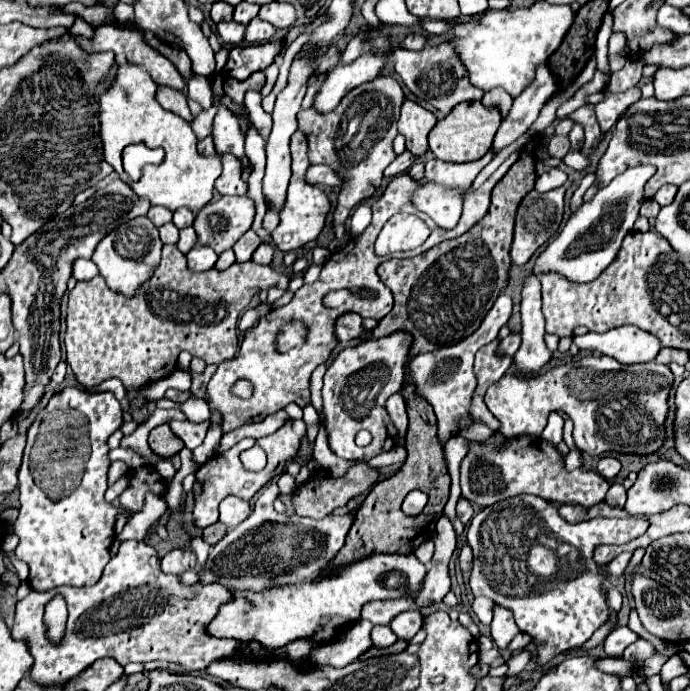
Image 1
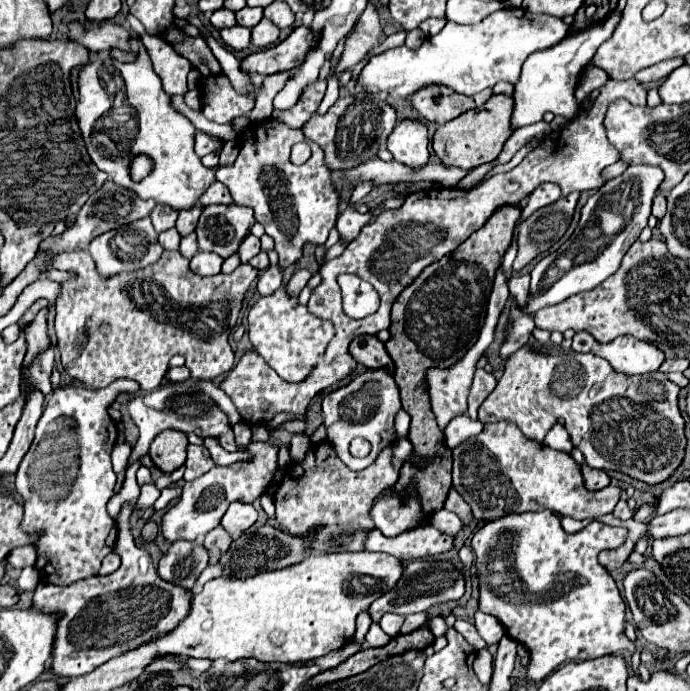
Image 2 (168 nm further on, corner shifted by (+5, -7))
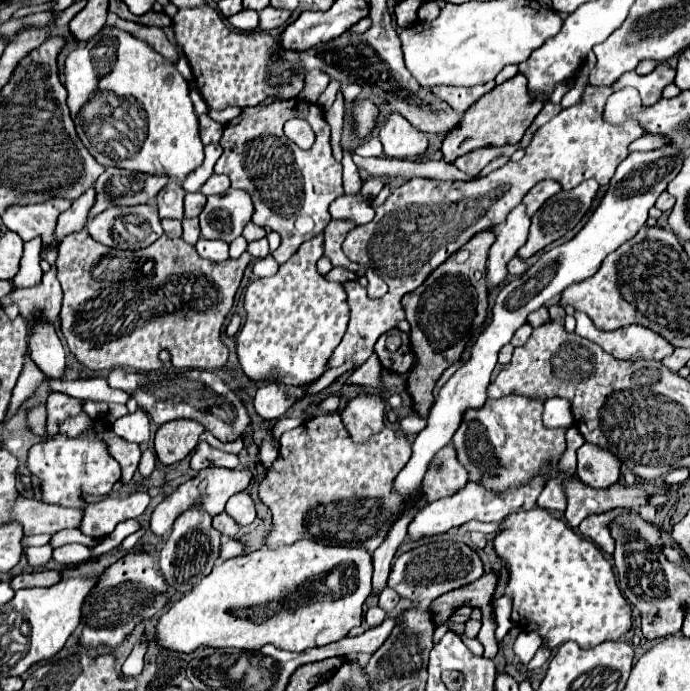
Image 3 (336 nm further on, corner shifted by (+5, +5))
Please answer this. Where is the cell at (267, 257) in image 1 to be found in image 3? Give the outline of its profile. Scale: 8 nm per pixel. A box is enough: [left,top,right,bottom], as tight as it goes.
[247,238,269,258]

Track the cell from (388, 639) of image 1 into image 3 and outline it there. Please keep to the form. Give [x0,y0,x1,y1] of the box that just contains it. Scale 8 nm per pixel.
[365,606,385,626]

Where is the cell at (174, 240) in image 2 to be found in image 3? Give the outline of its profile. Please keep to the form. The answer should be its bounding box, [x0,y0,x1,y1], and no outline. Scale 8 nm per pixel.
[161,220,183,238]

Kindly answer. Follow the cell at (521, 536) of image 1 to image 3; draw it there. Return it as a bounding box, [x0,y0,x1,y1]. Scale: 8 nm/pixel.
[495,506,631,648]

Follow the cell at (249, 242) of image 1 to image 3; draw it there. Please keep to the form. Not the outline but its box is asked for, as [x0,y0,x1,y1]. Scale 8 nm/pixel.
[243,222,267,242]

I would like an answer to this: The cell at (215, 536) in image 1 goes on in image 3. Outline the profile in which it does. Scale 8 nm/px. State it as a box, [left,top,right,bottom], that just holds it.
[213,512,239,538]

